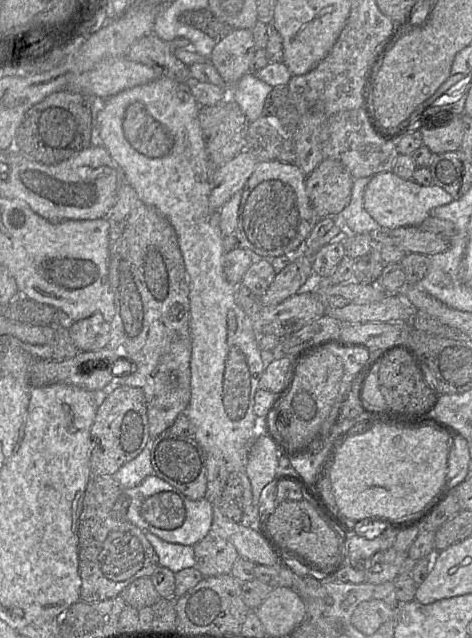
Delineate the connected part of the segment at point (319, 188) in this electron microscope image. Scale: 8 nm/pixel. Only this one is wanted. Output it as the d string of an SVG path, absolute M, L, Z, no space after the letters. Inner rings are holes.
M324 159L307 176L306 192L317 220L336 216L351 200L354 178L337 159Z

